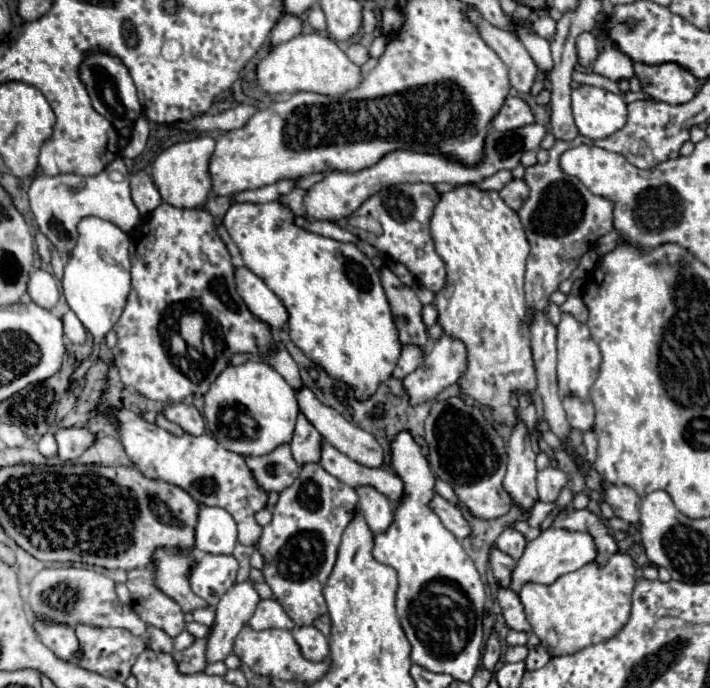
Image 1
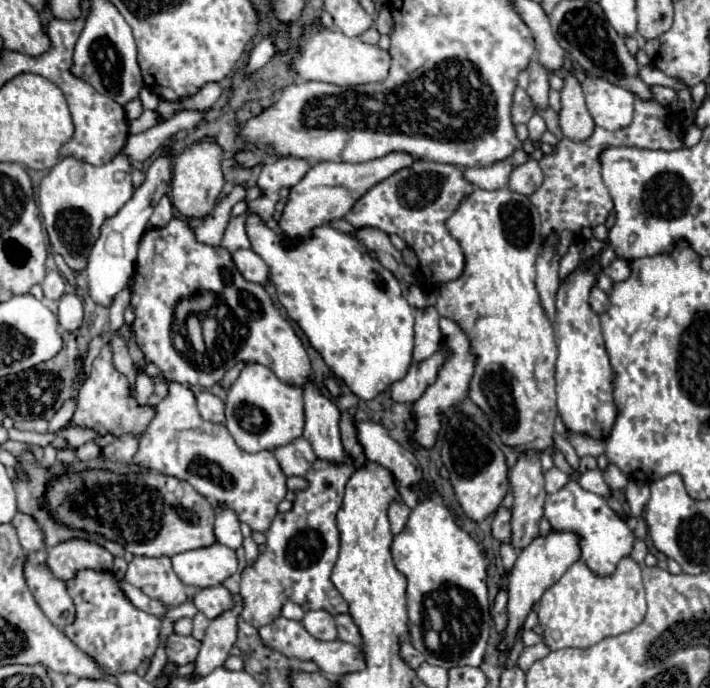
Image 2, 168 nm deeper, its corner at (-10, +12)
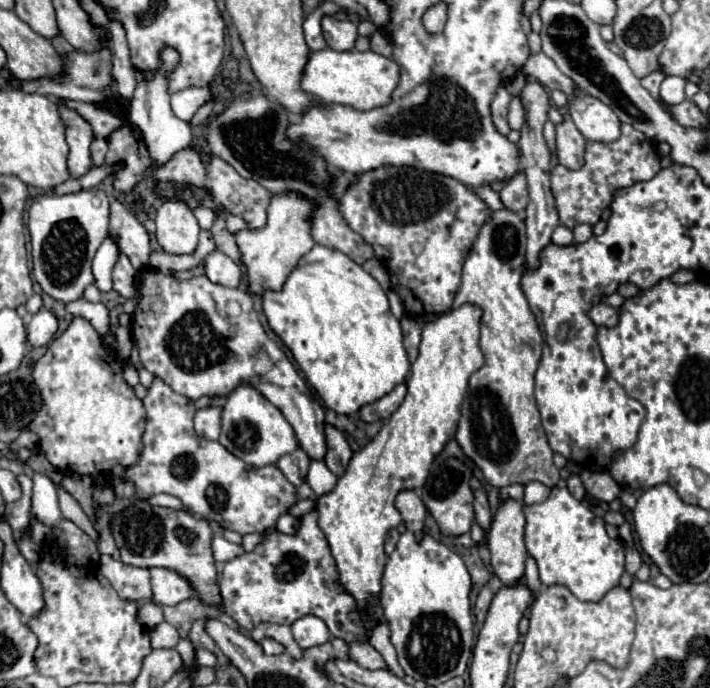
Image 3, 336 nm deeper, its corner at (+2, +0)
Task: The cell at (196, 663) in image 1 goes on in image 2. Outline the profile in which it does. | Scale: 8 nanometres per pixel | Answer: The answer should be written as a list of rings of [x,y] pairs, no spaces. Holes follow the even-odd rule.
[[[170,634],[166,640],[166,656],[170,664],[182,666],[190,664],[196,660],[200,650],[200,642],[192,636],[180,636],[180,634]]]

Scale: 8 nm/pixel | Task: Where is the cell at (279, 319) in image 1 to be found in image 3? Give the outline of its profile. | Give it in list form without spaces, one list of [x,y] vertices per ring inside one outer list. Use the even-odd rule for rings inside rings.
[[[214,250],[212,254],[206,256],[204,262],[206,262],[206,276],[212,282],[228,286],[228,288],[238,288],[242,284],[244,276],[240,266],[232,258],[228,258],[224,252]]]

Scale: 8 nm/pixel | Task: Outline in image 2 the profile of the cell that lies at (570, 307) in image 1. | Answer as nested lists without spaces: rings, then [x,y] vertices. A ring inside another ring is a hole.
[[[592,288],[592,292],[590,292],[590,306],[598,314],[606,312],[606,308],[608,308],[608,294],[602,292],[600,288]]]

